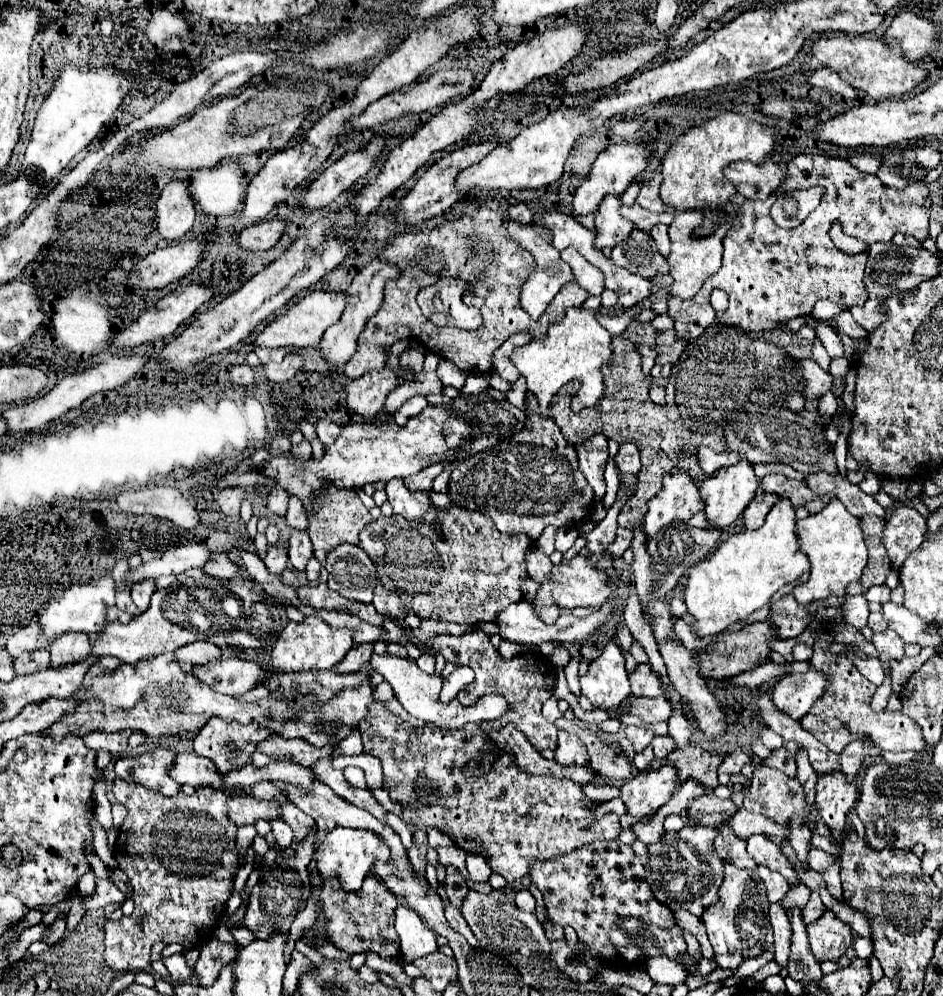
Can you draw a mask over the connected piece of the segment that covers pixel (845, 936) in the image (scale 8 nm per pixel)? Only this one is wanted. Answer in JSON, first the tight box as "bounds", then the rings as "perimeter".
{"bounds":[808,910,852,962],"perimeter":[[[826,910],[822,918],[808,924],[808,938],[814,956],[822,960],[836,962],[852,946],[852,928],[842,922],[832,910]]]}

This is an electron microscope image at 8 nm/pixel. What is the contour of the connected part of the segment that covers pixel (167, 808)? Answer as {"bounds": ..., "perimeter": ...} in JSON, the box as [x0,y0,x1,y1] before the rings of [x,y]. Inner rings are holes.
{"bounds":[104,778,240,974],"perimeter":[[[122,778],[114,780],[112,792],[116,802],[128,810],[114,858],[132,884],[134,912],[120,922],[106,920],[104,960],[114,974],[142,972],[150,966],[150,950],[156,942],[178,942],[192,950],[214,936],[240,866],[236,826],[226,816],[228,798],[222,792],[204,794],[202,810],[194,810],[192,796],[166,798]]]}

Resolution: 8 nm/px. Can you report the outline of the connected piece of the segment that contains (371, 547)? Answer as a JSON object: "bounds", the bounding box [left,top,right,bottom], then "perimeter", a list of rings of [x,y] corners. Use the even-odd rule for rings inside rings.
{"bounds":[360,504,534,624],"perimeter":[[[448,504],[446,508],[432,506],[424,514],[422,522],[398,518],[396,514],[386,518],[380,516],[364,526],[360,534],[360,546],[370,554],[376,564],[380,584],[394,592],[418,618],[438,620],[438,622],[456,622],[456,624],[482,624],[498,618],[498,614],[512,602],[520,602],[522,582],[528,578],[526,572],[526,552],[534,548],[534,540],[526,534],[510,536],[498,532],[494,522],[476,510],[466,510],[456,504]],[[434,522],[446,526],[446,538],[440,538],[434,532]]]}

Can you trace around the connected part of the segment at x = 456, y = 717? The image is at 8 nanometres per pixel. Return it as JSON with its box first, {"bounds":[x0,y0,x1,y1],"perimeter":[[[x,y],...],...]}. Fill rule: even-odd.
{"bounds":[370,654,510,730],"perimeter":[[[372,654],[372,660],[370,660],[370,666],[372,670],[380,672],[384,676],[384,680],[392,686],[394,690],[394,696],[400,700],[400,704],[404,706],[404,710],[408,714],[412,714],[414,718],[420,718],[424,722],[430,722],[430,724],[436,724],[440,728],[448,728],[448,730],[454,730],[454,728],[462,728],[464,724],[468,722],[474,722],[474,724],[480,724],[484,720],[496,720],[500,716],[504,716],[506,712],[510,712],[510,704],[506,702],[504,696],[500,694],[488,694],[488,696],[482,696],[478,698],[472,706],[462,706],[458,702],[458,698],[452,698],[450,702],[442,702],[440,700],[440,690],[442,690],[442,674],[424,674],[414,662],[410,662],[408,658],[396,658],[392,654],[386,654],[386,656],[378,656],[378,654]]]}

